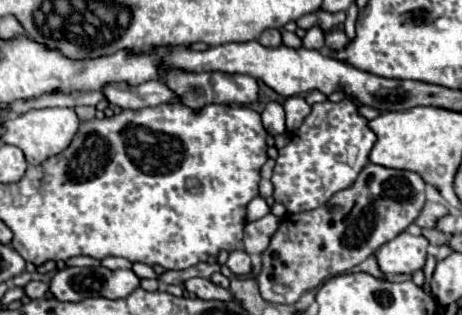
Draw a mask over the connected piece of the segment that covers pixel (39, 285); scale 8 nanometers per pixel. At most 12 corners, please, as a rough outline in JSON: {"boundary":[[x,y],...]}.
{"boundary":[[29,282],[25,294],[29,298],[43,298],[49,292],[45,282]]}

